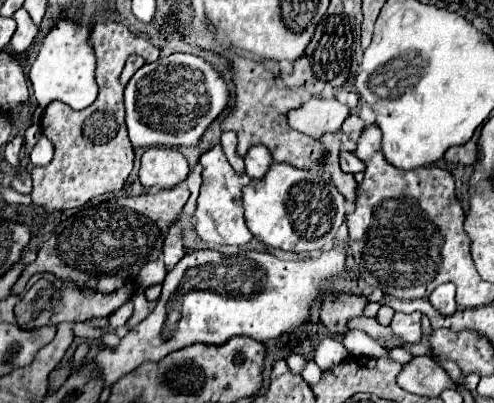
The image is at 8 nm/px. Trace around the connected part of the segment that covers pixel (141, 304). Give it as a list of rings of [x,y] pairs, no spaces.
[[[137,294],[135,298],[133,298],[133,304],[135,304],[135,312],[133,312],[133,316],[131,316],[131,320],[127,322],[127,326],[137,326],[141,320],[145,320],[151,312],[153,312],[153,308],[155,308],[155,304],[157,302],[149,302],[147,298],[145,298],[145,294]]]

